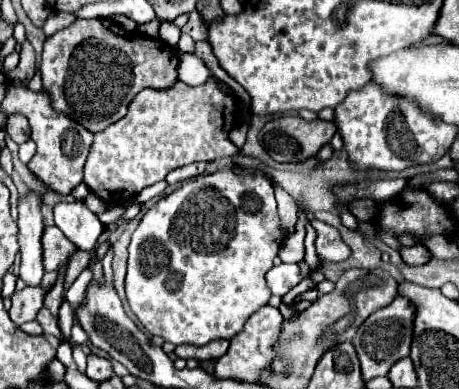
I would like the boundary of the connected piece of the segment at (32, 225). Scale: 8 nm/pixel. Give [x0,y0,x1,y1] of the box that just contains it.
[19,191,43,285]

